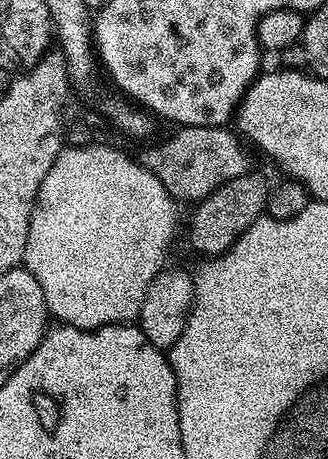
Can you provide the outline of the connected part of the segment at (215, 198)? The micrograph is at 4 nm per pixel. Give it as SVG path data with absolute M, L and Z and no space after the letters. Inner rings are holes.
M253 174L231 177L231 181L219 185L219 189L215 189L192 208L193 216L189 219L189 243L201 257L221 255L256 219L266 214L265 206L271 183L263 176Z

